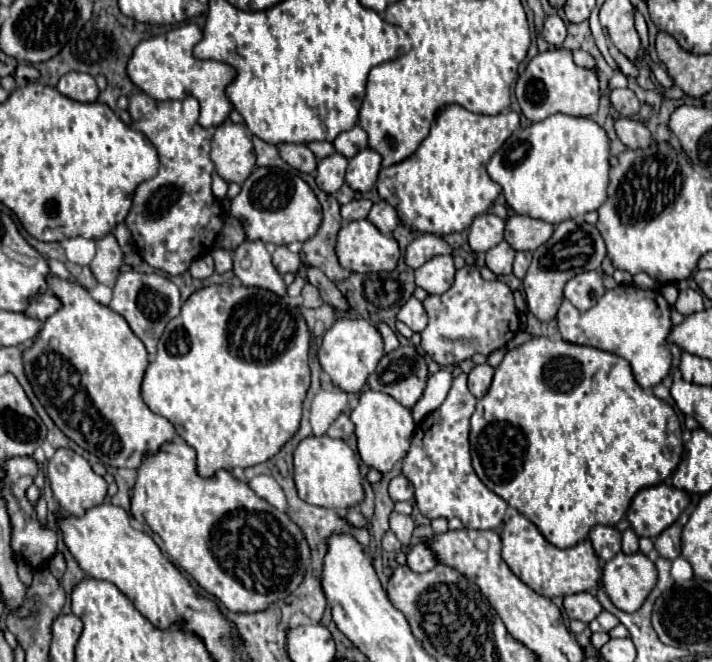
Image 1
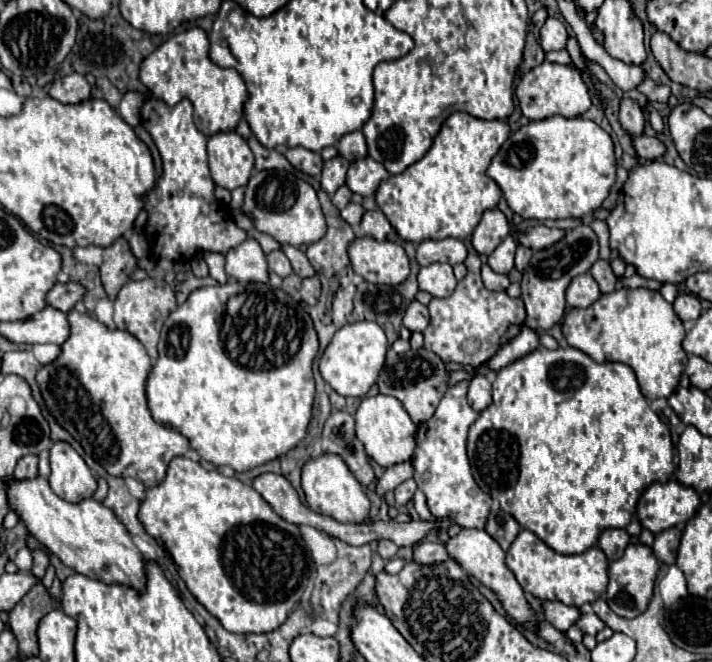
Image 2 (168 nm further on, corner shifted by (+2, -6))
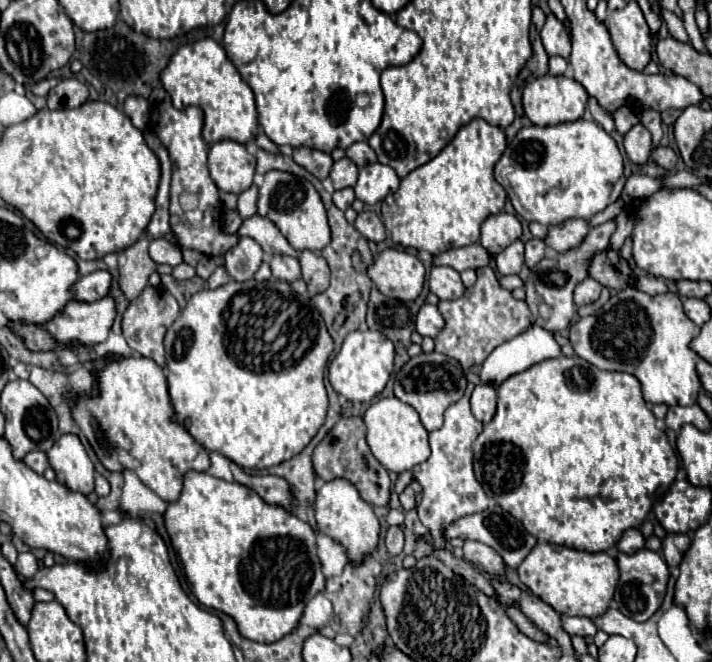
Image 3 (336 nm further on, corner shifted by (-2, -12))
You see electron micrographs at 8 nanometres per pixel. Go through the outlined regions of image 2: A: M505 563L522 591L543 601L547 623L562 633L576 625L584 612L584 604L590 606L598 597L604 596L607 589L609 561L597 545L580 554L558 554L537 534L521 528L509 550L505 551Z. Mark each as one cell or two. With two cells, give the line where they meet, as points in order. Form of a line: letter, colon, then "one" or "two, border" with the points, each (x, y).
A: two, border (543, 601), (558, 600), (582, 608)

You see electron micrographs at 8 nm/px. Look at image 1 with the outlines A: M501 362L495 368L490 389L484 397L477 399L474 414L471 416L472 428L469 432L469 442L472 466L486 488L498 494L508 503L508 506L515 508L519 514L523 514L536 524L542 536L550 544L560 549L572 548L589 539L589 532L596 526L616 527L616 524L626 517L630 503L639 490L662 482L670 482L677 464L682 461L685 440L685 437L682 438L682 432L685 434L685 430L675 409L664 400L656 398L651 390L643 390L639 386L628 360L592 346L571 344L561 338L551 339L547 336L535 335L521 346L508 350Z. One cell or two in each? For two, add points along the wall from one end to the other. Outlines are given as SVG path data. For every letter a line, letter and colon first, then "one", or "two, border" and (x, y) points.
A: one

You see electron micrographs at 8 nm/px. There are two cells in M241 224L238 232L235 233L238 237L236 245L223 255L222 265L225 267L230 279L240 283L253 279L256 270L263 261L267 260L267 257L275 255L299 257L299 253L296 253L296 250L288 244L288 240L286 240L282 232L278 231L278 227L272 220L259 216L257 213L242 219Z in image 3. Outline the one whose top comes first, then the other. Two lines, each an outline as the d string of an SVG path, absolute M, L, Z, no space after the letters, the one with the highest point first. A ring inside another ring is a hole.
M257 213L242 219L241 224L235 235L237 237L254 238L260 244L266 257L275 255L299 257L299 253L296 253L296 250L288 244L288 240L282 232L278 231L278 227L272 220L259 216Z
M238 237L236 245L224 253L222 265L230 279L241 283L253 279L265 260L265 252L254 238Z

